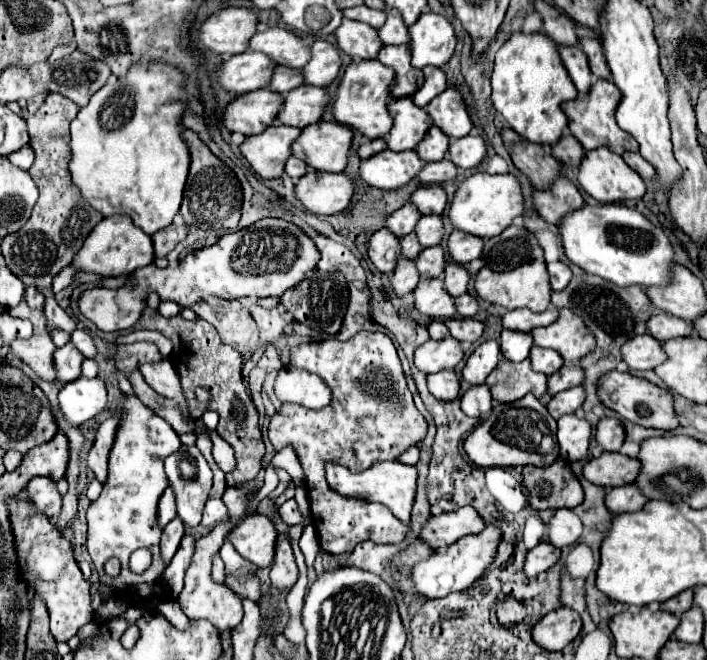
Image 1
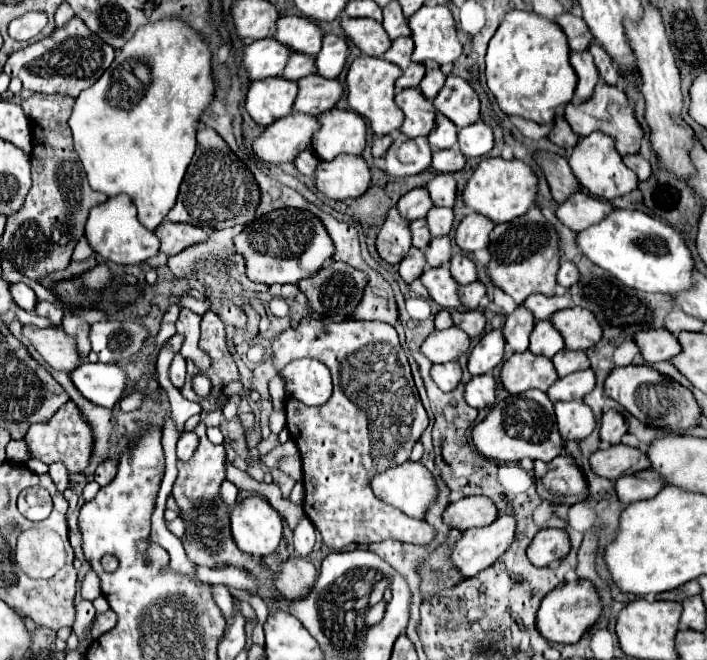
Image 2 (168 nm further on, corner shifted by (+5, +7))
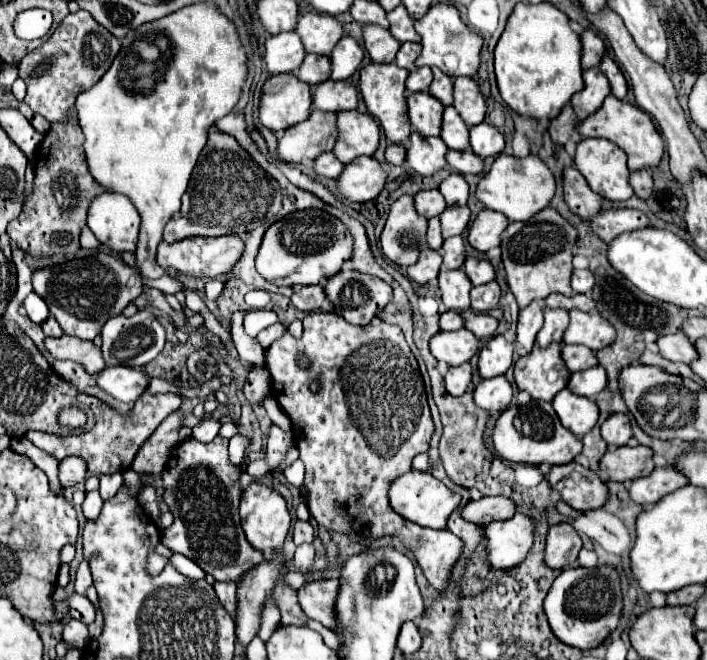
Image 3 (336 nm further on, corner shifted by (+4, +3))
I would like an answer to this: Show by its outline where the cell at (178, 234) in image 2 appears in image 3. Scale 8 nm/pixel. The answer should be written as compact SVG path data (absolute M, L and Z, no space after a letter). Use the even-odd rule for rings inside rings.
M223 235L223 237L187 237L187 241L161 241L157 247L157 263L161 267L175 267L179 273L191 277L217 277L229 273L233 265L239 261L243 251L243 243L237 235Z

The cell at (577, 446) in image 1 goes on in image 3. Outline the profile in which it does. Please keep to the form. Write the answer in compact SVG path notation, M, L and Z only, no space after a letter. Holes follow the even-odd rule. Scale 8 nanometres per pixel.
M563 389L561 393L557 393L553 397L553 407L555 407L563 427L569 429L571 433L575 433L577 437L583 437L597 425L599 409L597 409L595 401L591 401L587 397L579 397L579 395L573 395L571 391Z

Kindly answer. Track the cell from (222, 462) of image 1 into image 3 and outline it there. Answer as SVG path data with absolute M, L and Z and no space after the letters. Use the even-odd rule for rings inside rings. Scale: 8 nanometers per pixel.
M297 519L293 525L293 541L295 541L295 545L301 545L305 541L313 541L313 525L309 521Z

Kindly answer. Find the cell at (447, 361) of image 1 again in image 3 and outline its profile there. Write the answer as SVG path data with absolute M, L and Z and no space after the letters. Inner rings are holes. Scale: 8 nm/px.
M467 329L459 331L439 331L431 343L429 343L431 355L441 361L451 365L463 365L467 363L479 349L479 339L475 339L473 333Z

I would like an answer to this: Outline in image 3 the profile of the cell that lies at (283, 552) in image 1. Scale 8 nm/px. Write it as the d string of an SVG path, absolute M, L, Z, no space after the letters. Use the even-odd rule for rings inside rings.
M329 579L329 581L313 581L303 585L297 595L299 595L299 605L305 611L307 617L323 623L329 629L335 629L335 597L337 597L339 581Z

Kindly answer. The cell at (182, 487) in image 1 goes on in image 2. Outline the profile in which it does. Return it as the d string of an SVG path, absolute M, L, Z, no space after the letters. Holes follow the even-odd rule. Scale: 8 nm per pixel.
M194 431L182 433L180 439L178 439L178 459L180 459L180 461L188 461L188 459L194 455L196 447L198 447L198 437L196 437L196 433L194 433Z

